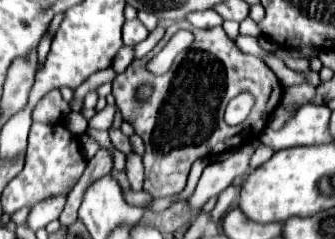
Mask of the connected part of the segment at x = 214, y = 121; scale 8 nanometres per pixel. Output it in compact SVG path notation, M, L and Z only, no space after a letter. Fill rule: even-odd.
M183 20L169 26L163 40L147 56L133 60L129 68L113 80L113 96L123 118L135 126L135 134L139 134L145 142L143 188L155 198L165 198L181 192L195 160L213 158L221 152L235 150L241 144L257 140L283 96L283 86L273 70L261 58L243 54L235 42L227 38L221 26L209 30L193 30L193 44L177 54L171 70L161 76L149 74L145 68L147 62L161 52L161 48L179 28L191 30L191 24ZM141 84L151 84L155 88L153 96L145 104L139 104L135 98L135 90ZM245 90L255 96L255 106L243 124L227 126L223 120L225 106L233 96Z

